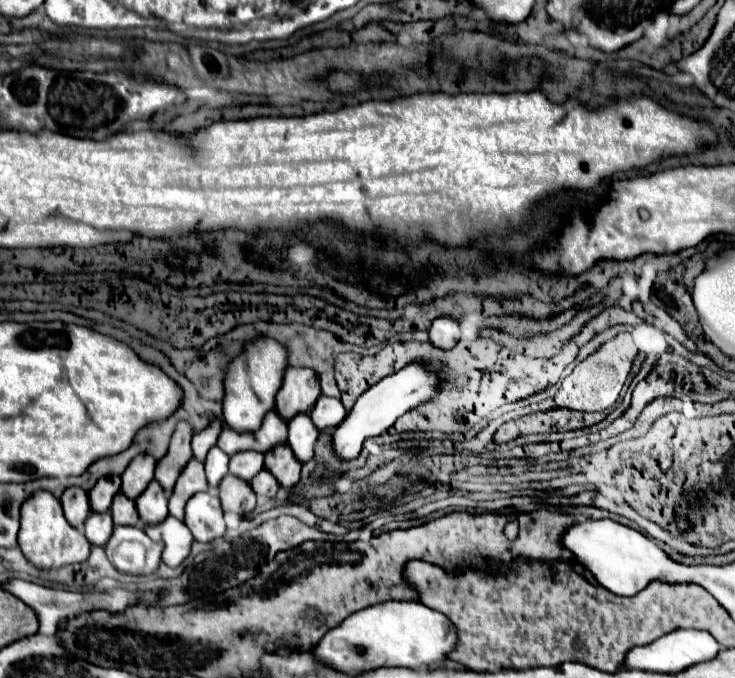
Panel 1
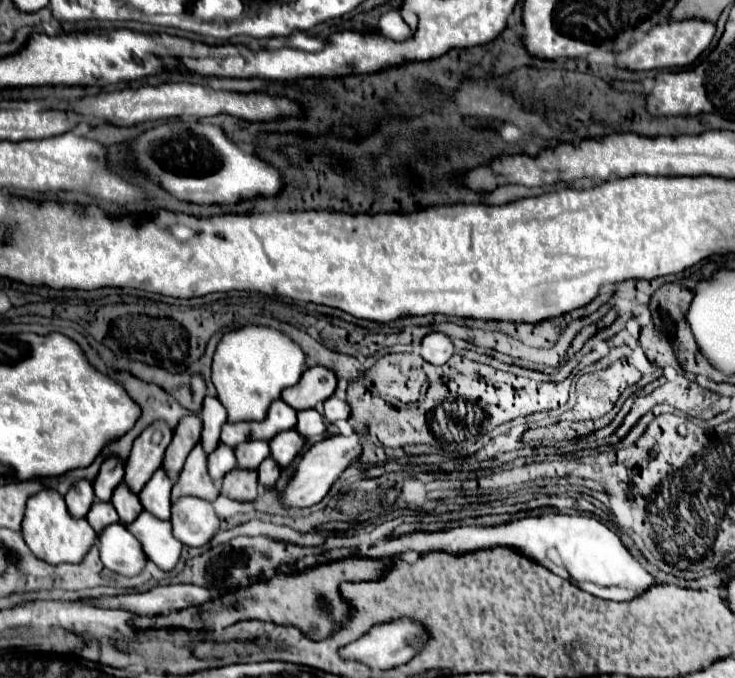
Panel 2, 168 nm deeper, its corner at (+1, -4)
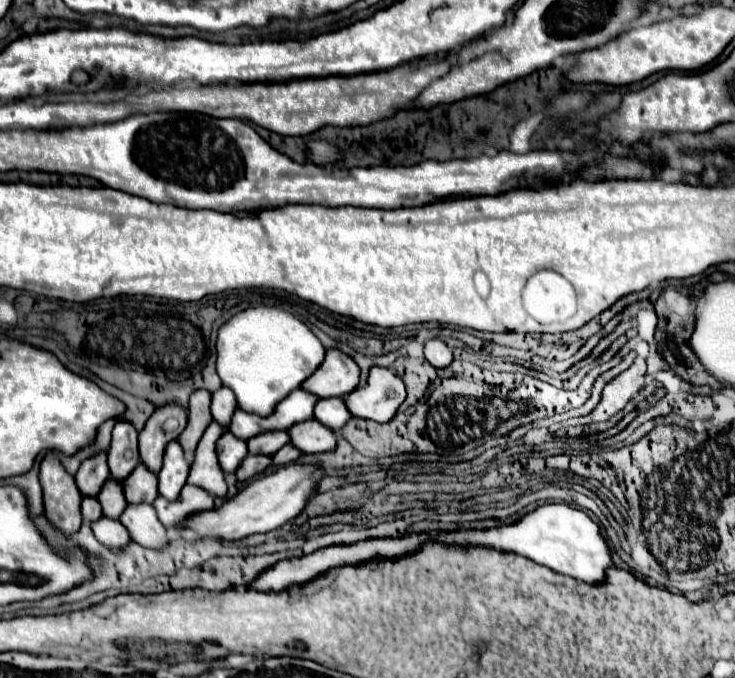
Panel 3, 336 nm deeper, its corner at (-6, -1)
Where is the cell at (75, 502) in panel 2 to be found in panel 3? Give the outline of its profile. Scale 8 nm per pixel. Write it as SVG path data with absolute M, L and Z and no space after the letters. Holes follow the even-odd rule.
M100 451L100 453L92 455L90 459L82 461L78 473L74 475L82 495L98 495L102 483L108 477L110 477L110 469L106 463L106 451Z

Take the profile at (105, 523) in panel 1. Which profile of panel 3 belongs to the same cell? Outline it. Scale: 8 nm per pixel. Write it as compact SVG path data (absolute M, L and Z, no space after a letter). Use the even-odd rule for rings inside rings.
M108 479L100 493L98 493L98 501L102 505L102 511L110 517L110 519L118 519L122 509L128 505L126 503L126 497L124 497L124 489L122 489L122 483L118 483L116 479Z

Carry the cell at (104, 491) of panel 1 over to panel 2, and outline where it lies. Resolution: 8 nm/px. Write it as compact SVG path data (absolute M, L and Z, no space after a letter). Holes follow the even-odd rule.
M107 458L101 464L99 476L93 482L97 500L109 502L113 496L113 490L121 484L121 480L123 480L123 462L119 462L119 458Z

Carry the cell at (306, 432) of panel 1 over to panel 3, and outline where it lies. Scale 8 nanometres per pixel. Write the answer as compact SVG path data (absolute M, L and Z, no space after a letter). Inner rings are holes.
M330 397L318 401L318 407L314 409L314 417L320 423L326 423L328 427L334 427L334 431L338 431L352 419L352 413L348 411L346 403L340 397Z

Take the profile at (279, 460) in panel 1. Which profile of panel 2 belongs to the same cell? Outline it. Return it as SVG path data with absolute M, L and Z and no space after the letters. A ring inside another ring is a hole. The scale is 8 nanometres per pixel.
M285 430L285 432L279 432L271 442L269 442L269 448L271 448L271 458L279 464L279 468L287 468L295 456L299 454L299 450L303 448L305 444L305 438L299 436L295 430Z

